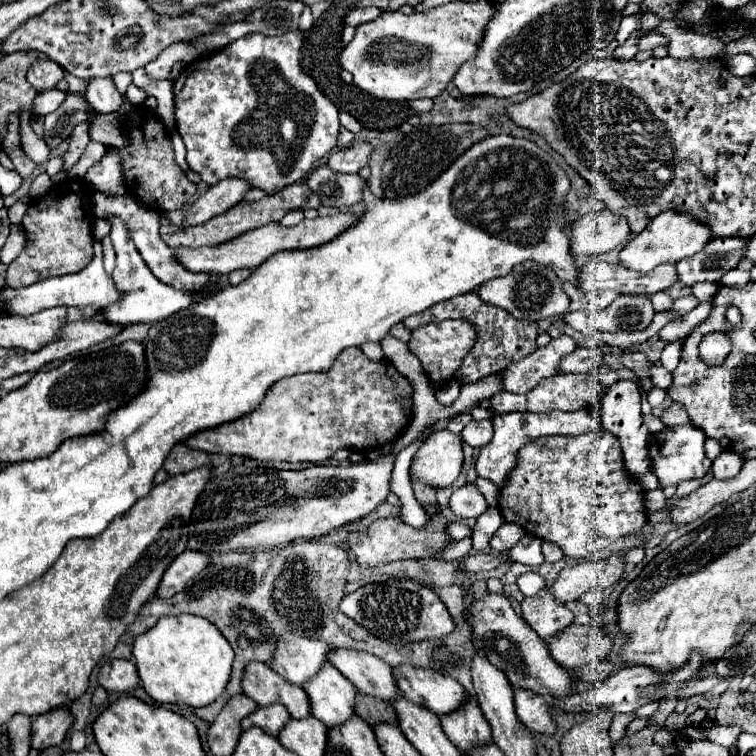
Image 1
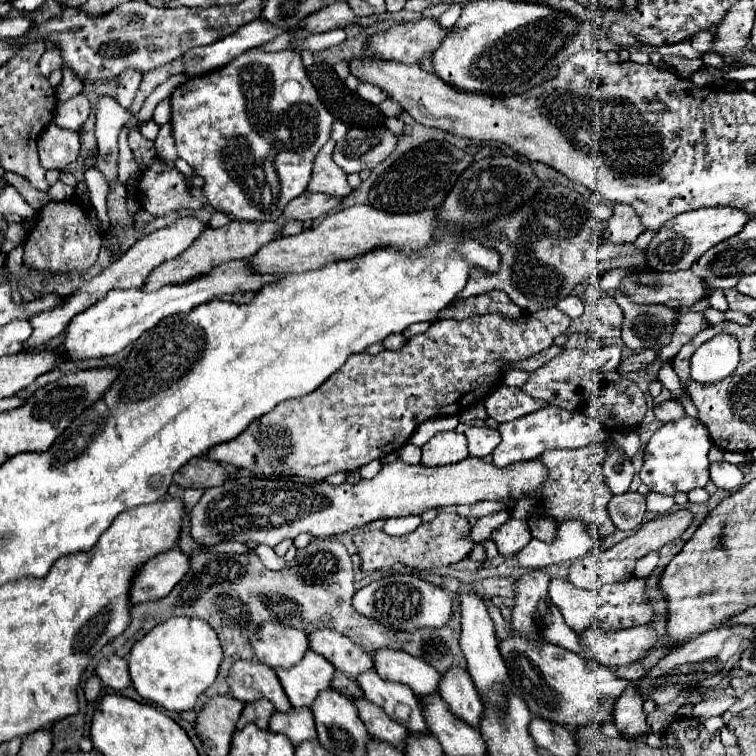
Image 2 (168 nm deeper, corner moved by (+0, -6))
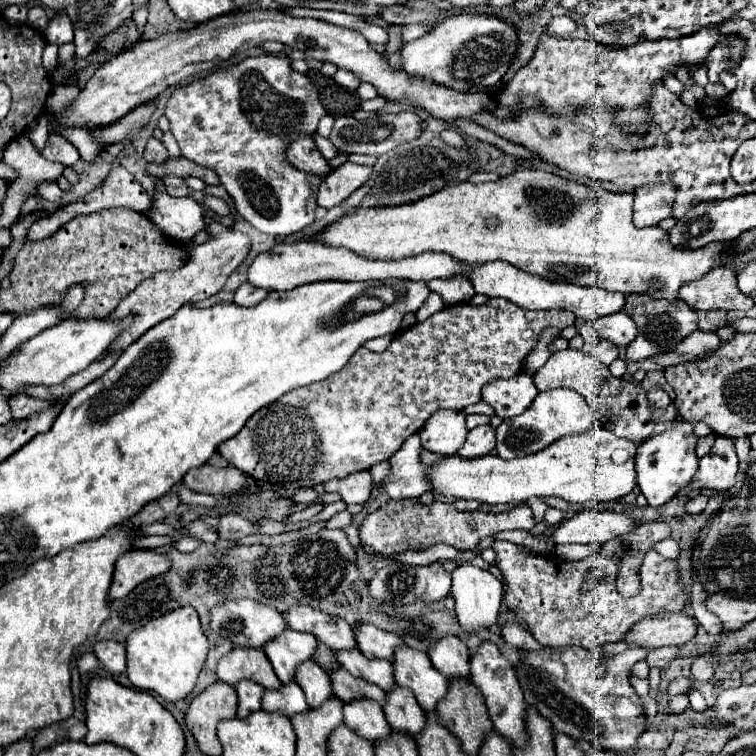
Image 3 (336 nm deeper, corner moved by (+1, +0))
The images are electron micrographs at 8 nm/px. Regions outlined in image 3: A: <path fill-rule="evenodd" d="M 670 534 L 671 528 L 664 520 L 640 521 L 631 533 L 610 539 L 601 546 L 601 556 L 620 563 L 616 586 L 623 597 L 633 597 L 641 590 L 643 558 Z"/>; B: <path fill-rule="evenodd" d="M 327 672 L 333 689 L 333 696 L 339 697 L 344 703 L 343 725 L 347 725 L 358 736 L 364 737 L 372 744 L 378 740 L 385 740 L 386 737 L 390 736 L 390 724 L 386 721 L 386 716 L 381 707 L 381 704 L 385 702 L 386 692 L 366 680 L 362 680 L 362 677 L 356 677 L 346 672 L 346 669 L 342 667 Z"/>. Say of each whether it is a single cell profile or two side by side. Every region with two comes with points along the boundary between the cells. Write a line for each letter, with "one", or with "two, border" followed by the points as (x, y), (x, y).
A: one
B: two, border (344, 703), (366, 697), (380, 704)

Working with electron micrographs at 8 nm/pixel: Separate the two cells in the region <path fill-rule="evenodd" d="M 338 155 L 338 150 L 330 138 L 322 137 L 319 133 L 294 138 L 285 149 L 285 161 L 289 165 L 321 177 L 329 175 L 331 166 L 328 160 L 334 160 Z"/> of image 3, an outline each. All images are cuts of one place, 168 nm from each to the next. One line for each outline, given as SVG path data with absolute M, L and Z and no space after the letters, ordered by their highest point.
M319 133L312 135L312 140L315 141L316 149L321 152L321 155L326 160L334 160L339 155L338 150L330 141L330 138L322 137Z
M312 136L294 138L285 149L285 161L302 172L325 177L331 166L314 143Z

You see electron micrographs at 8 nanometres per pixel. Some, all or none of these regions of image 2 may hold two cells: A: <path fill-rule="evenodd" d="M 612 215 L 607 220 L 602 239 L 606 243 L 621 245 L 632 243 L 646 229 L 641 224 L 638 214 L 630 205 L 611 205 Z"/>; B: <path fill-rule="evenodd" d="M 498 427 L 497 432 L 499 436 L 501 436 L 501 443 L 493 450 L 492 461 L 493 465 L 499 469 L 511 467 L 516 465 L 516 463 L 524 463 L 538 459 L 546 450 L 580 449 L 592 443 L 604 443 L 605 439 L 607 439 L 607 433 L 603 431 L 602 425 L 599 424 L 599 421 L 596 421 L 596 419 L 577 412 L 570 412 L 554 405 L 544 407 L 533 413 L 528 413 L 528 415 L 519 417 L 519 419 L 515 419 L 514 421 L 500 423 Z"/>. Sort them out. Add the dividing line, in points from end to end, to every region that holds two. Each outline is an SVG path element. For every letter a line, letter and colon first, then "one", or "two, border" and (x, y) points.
A: one
B: one

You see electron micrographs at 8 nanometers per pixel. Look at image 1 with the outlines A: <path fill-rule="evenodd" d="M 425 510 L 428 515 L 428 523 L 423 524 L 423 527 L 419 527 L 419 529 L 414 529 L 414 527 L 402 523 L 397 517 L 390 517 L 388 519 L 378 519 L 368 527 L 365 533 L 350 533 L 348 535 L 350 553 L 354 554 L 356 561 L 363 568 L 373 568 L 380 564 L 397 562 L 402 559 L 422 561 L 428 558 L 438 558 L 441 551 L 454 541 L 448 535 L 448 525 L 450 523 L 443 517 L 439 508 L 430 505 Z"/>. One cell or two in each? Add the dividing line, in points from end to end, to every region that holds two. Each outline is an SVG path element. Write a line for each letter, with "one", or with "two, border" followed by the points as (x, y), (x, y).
A: one

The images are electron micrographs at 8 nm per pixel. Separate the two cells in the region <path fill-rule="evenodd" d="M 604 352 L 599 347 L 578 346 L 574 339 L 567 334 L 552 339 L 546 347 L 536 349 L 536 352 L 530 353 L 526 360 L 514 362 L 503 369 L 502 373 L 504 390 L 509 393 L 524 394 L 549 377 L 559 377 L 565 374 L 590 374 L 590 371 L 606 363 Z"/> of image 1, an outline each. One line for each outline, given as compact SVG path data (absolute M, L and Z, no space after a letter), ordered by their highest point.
M567 334L552 339L546 347L536 349L530 353L526 360L514 362L503 369L502 373L504 390L509 393L524 394L549 377L559 377L560 361L577 349L575 340Z
M578 346L573 353L563 357L559 367L565 374L590 374L605 361L604 352L599 347Z

